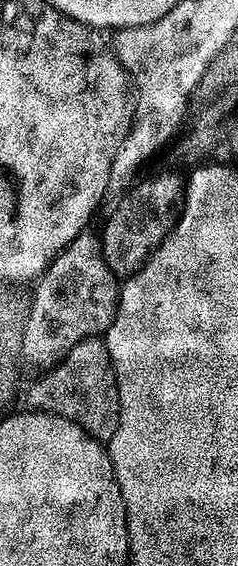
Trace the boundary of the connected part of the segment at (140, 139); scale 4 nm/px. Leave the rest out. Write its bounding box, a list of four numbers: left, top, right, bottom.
[102,17,204,211]

